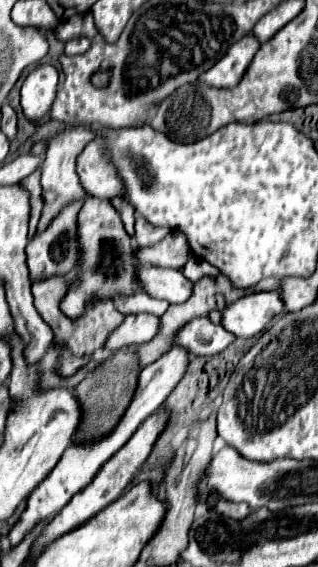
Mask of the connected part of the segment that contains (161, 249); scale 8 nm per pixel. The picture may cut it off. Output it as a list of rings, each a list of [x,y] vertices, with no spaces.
[[[171,231],[163,241],[151,245],[151,247],[137,247],[135,257],[141,259],[141,263],[153,263],[159,267],[171,267],[171,269],[181,269],[189,257],[191,249],[187,245],[187,239],[179,231]]]

